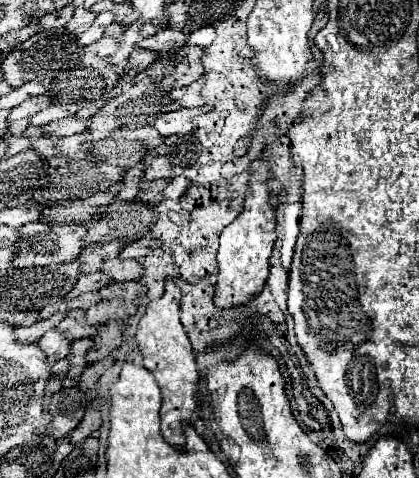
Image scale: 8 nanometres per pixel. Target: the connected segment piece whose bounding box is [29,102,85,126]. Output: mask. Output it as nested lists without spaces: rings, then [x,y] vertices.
[[[79,102],[49,106],[35,114],[35,116],[31,116],[29,118],[29,126],[43,126],[51,121],[71,116],[84,106],[85,104],[79,104]]]

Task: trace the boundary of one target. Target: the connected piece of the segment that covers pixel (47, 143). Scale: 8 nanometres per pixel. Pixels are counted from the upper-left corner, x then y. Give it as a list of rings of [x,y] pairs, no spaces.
[[[31,136],[29,138],[29,142],[31,142],[31,146],[29,148],[33,148],[33,150],[37,150],[37,154],[39,156],[51,156],[51,154],[55,154],[56,145],[51,138],[43,138],[43,136]]]

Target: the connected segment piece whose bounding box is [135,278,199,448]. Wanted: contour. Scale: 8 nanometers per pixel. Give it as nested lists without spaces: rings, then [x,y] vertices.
[[[165,278],[163,296],[147,304],[145,314],[141,316],[137,324],[137,334],[135,334],[135,340],[143,356],[143,366],[155,376],[161,388],[161,396],[163,396],[163,404],[159,412],[161,434],[167,442],[171,442],[171,446],[177,446],[177,448],[185,444],[181,422],[189,422],[191,416],[197,412],[195,394],[197,394],[197,380],[199,380],[195,354],[179,320],[179,300],[181,300],[179,286],[171,278]]]

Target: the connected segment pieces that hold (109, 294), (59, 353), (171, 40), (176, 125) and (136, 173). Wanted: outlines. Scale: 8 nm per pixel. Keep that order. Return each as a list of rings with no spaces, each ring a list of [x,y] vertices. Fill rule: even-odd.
[[[139,282],[107,284],[99,290],[101,302],[85,310],[87,324],[103,324],[107,320],[125,320],[137,312],[137,296],[145,294],[145,286]]]
[[[49,330],[35,342],[35,346],[39,346],[45,352],[49,364],[65,358],[69,352],[69,344],[71,344],[71,340],[63,338],[63,334],[59,330]]]
[[[161,30],[153,36],[147,36],[139,42],[138,47],[153,52],[161,52],[164,50],[171,50],[173,44],[175,48],[185,44],[187,34],[185,32],[177,32],[177,30]]]
[[[165,112],[161,114],[153,124],[155,130],[163,130],[163,136],[179,132],[179,134],[189,134],[191,128],[191,120],[195,118],[195,112]]]
[[[137,164],[135,168],[127,170],[123,174],[123,190],[119,190],[117,198],[119,200],[133,200],[137,196],[137,190],[139,190],[139,182],[143,178],[143,164]]]

